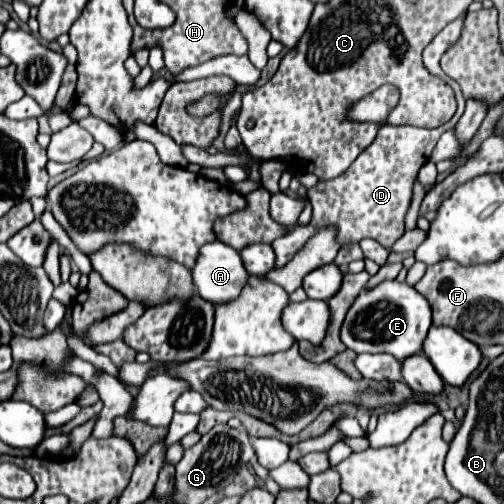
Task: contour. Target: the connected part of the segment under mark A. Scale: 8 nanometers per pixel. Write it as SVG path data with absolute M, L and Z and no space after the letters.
M222 241L202 245L190 273L196 293L214 305L236 299L248 281L240 253Z

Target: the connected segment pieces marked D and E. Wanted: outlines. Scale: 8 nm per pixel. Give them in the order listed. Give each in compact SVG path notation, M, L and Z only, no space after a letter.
M458 17L456 21L446 25L430 41L430 45L422 53L424 67L432 75L444 79L456 93L458 111L452 117L452 121L448 121L446 125L442 125L438 129L382 125L376 139L372 141L372 145L360 153L360 157L348 167L348 171L338 175L338 179L320 179L312 189L308 189L308 199L310 199L312 209L314 209L312 221L306 227L294 227L292 233L274 239L272 249L274 249L274 255L276 255L276 267L284 267L296 255L296 251L300 251L302 245L316 233L316 229L326 227L326 225L336 225L338 227L338 241L342 245L344 243L360 243L362 239L368 237L368 239L378 241L386 249L390 249L394 245L394 241L398 241L404 235L404 215L410 207L414 179L416 179L420 167L428 161L434 145L440 139L440 135L444 131L454 129L454 125L458 123L458 119L464 113L466 101L462 97L460 85L440 69L440 57L460 37L462 23L464 23L464 19Z
M382 281L372 289L362 289L358 299L354 299L340 327L340 339L356 353L390 353L402 361L422 351L422 341L430 327L430 305L414 287L400 281Z

